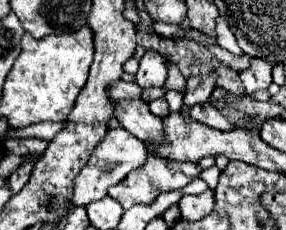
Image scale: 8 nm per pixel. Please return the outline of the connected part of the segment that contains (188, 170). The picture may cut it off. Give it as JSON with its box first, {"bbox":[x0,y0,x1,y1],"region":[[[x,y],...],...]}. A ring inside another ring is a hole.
{"bbox":[108,156,202,208],"region":[[[150,156],[144,166],[130,172],[120,184],[112,186],[108,196],[118,200],[122,208],[152,204],[158,194],[184,188],[194,178],[200,178],[200,172],[202,168],[194,162],[170,164],[170,160],[158,160],[158,156]]]}

